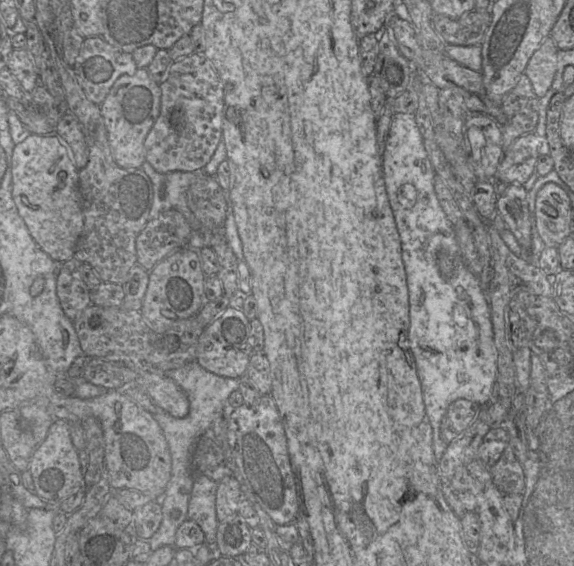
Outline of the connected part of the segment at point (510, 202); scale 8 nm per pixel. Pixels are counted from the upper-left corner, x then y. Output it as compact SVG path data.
M509 184L506 191L498 197L497 200L497 213L501 215L507 227L517 238L518 243L525 251L525 256L532 247L532 229L533 229L533 216L529 212L527 190L520 184Z

